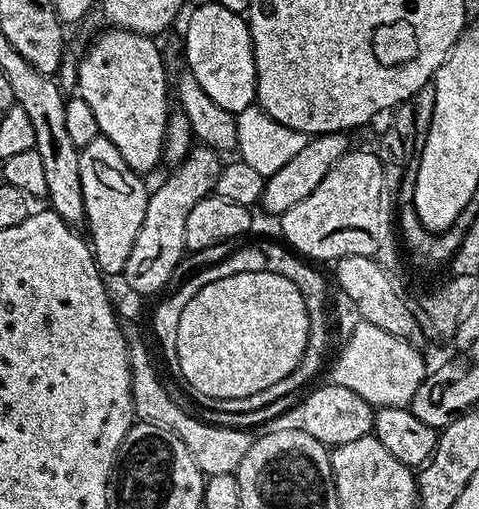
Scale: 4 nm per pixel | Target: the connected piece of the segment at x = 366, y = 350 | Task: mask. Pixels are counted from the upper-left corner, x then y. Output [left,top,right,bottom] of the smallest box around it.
[332,321,426,408]

